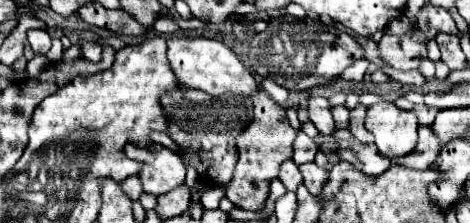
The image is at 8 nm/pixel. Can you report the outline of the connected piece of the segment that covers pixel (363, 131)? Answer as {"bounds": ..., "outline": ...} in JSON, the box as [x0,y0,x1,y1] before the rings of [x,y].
{"bounds":[349,105,374,144],"outline":[[[358,105],[355,110],[350,111],[349,126],[355,139],[361,142],[361,144],[374,143],[374,136],[365,128],[365,116],[366,108]]]}

